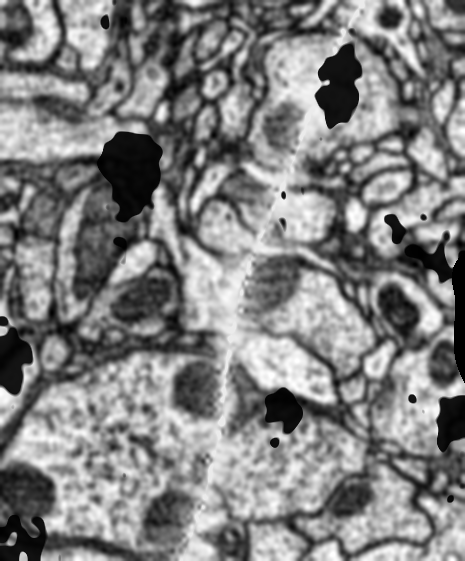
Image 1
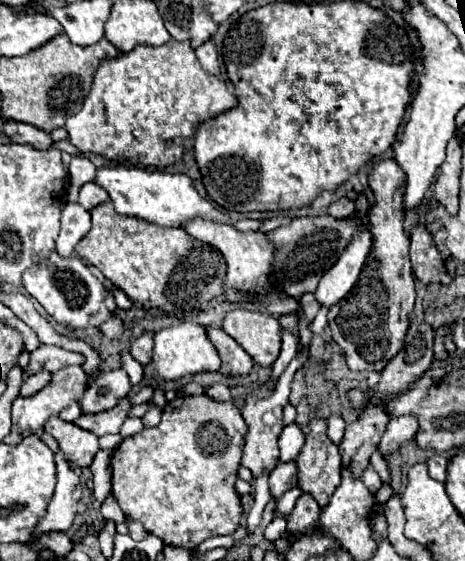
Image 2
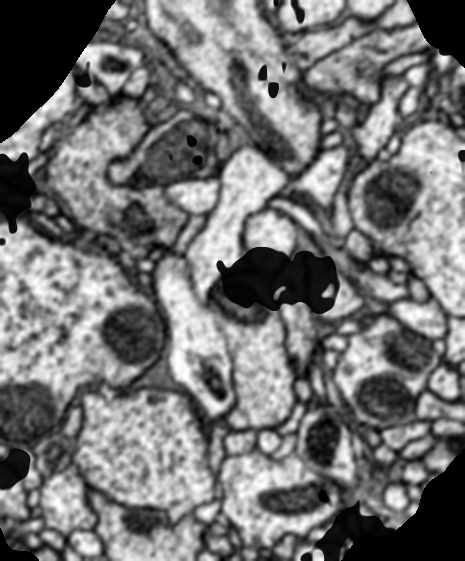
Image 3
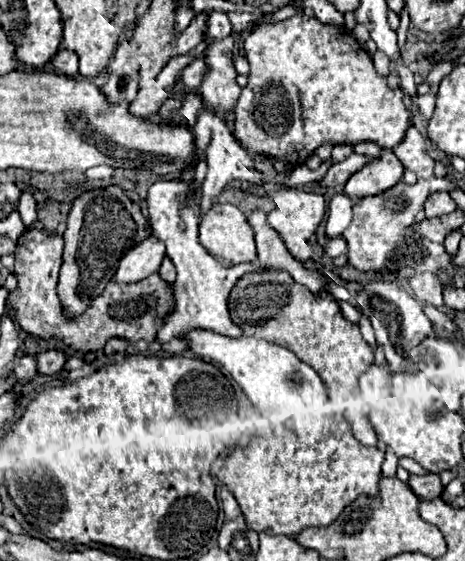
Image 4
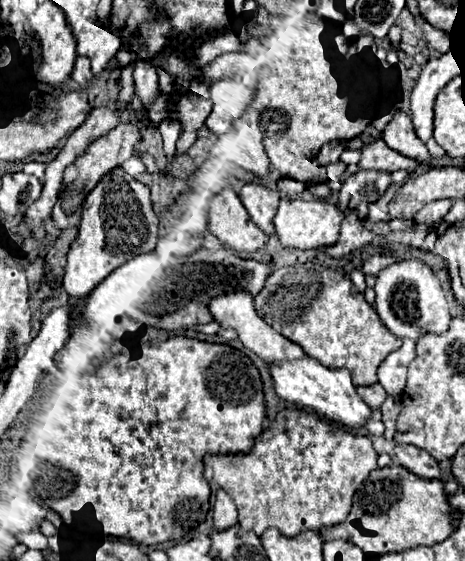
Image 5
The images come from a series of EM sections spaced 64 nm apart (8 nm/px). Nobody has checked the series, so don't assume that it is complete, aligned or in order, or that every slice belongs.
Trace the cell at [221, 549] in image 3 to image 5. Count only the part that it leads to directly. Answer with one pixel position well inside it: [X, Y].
[423, 465]

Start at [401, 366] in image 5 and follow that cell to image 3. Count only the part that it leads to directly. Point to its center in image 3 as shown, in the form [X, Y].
[268, 441]

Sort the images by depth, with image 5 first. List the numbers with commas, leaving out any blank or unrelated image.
5, 2, 1, 4, 3

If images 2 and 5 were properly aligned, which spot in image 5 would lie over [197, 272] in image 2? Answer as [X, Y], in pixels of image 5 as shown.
[282, 298]

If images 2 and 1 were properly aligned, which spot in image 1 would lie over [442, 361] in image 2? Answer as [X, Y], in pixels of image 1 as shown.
[42, 165]

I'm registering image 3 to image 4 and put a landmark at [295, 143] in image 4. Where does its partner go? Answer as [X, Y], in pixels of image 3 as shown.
[379, 240]

